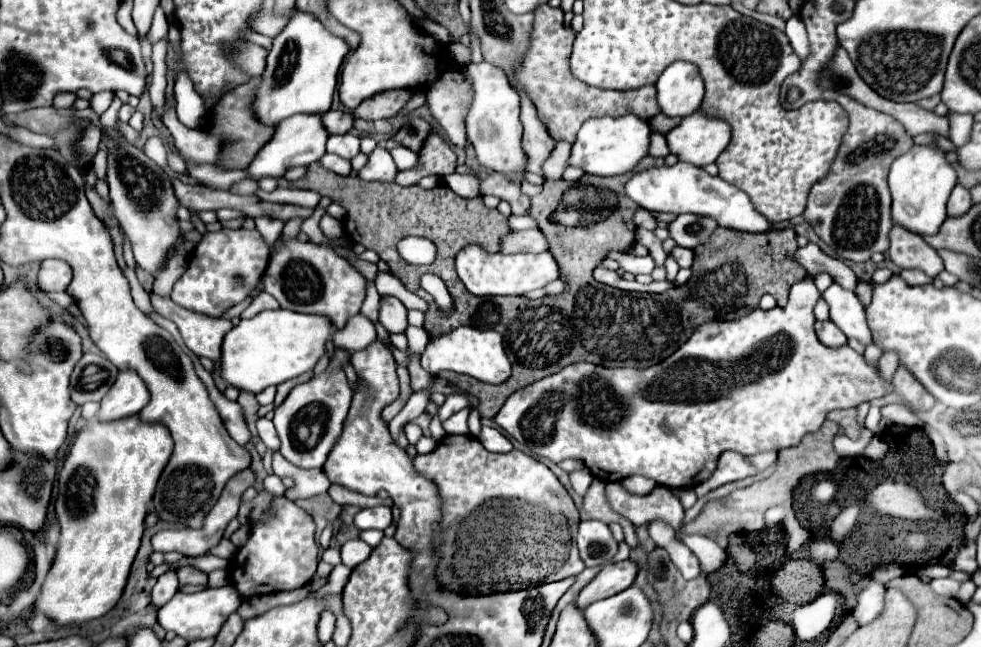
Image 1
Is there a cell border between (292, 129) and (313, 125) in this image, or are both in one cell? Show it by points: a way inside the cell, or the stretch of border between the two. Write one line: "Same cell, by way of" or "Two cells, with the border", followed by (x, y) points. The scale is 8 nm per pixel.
Same cell, by way of (311, 124)

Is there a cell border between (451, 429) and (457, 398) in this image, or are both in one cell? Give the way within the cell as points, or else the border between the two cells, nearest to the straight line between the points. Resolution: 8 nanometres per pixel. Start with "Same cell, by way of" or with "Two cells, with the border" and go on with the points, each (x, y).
Two cells, with the border (442, 420), (446, 420), (448, 419), (448, 417), (454, 415), (454, 413), (458, 413), (458, 411), (461, 411), (462, 409), (465, 409), (470, 406)

